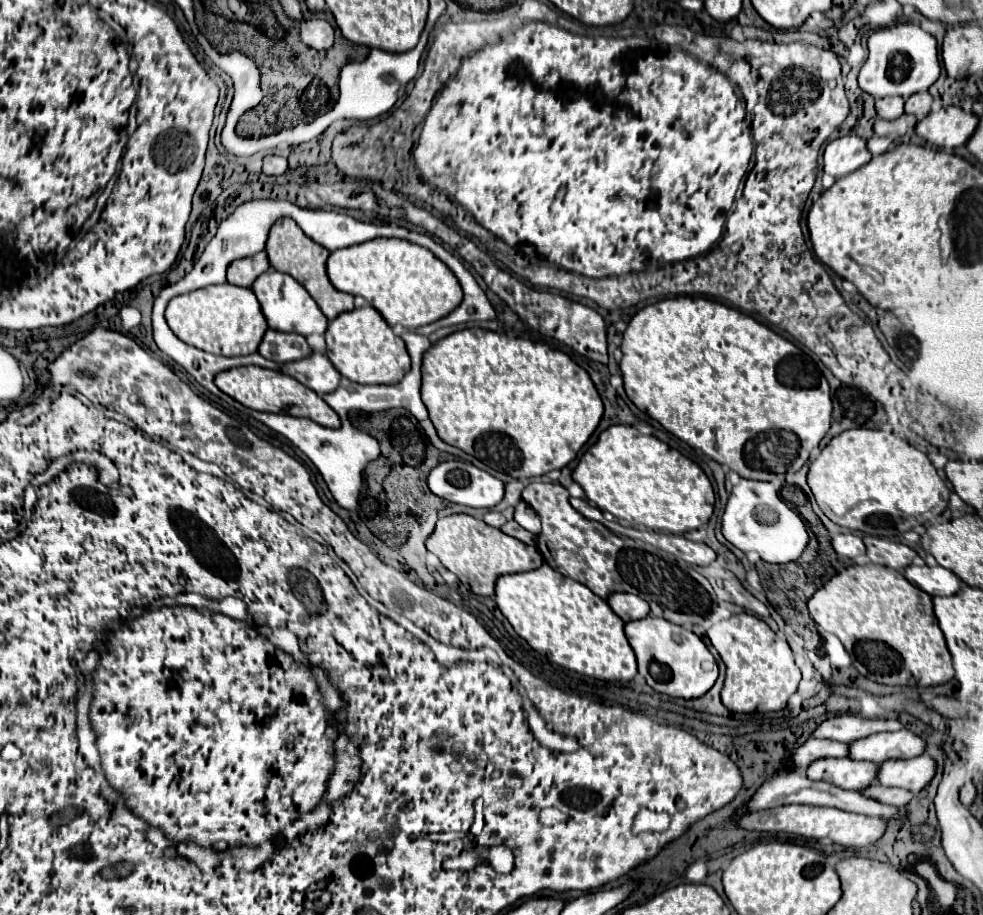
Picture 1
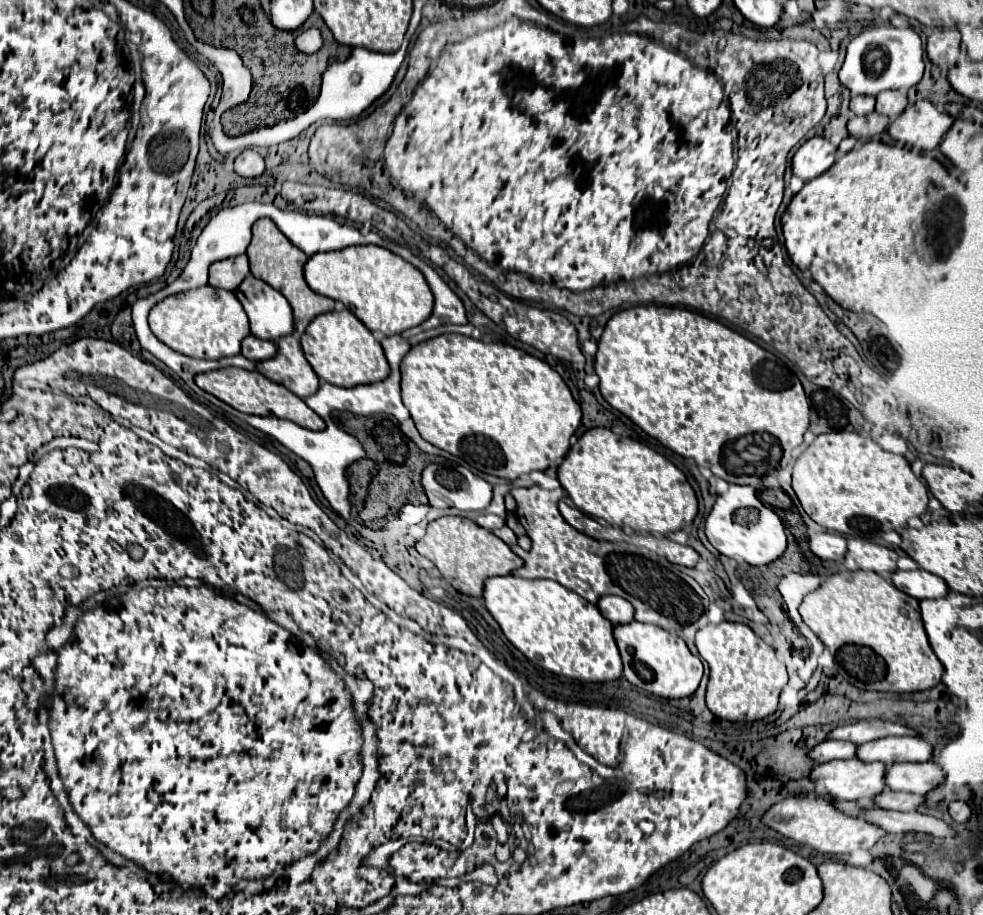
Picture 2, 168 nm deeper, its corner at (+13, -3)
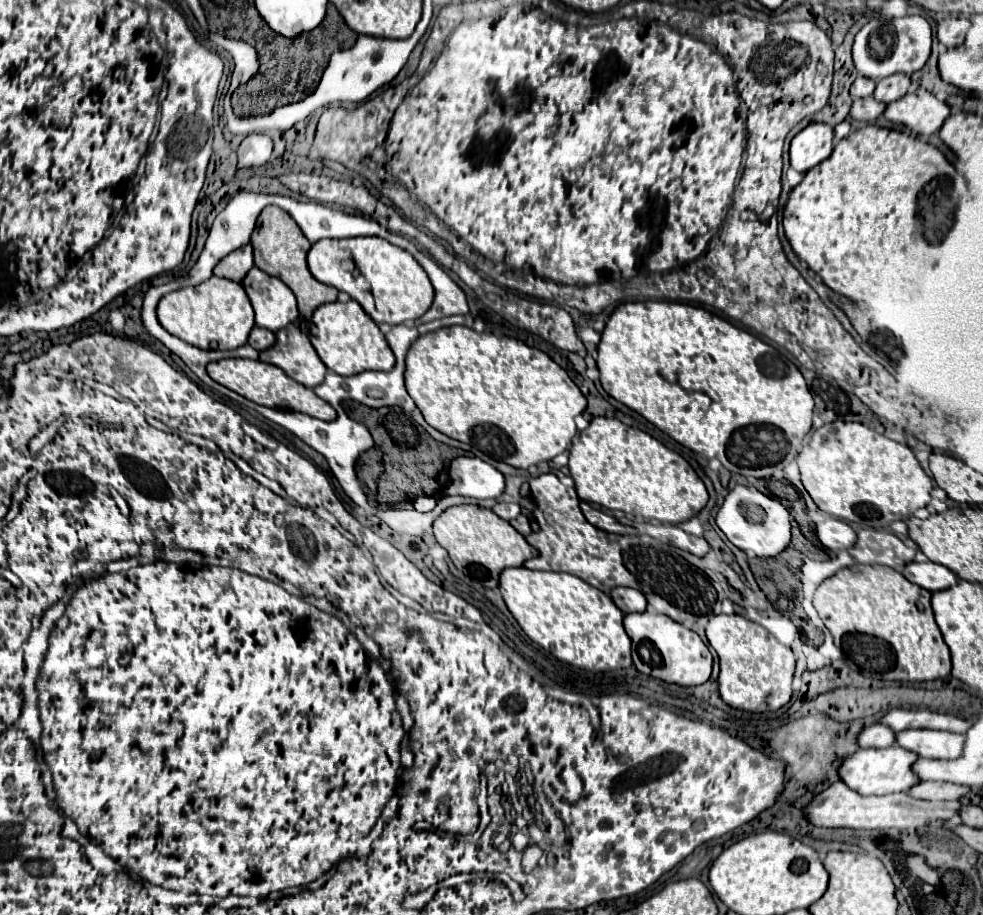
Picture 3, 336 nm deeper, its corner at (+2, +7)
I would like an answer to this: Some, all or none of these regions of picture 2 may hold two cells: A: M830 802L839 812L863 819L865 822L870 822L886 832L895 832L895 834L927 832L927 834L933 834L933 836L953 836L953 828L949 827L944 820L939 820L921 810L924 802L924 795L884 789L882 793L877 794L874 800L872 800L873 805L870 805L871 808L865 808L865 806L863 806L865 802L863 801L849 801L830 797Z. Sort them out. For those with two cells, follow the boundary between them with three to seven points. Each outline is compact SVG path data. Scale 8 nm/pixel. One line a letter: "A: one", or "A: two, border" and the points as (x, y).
A: two, border (872, 805), (903, 811), (920, 810)

